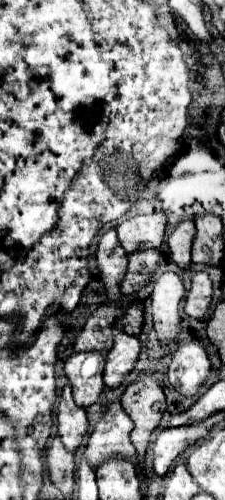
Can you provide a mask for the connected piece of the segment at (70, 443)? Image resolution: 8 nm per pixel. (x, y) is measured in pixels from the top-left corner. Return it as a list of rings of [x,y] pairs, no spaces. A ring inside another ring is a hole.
[[[64,386],[62,394],[60,394],[56,416],[58,416],[58,434],[62,438],[62,444],[70,452],[74,452],[80,446],[82,436],[86,434],[88,418],[86,418],[86,410],[76,406],[76,402],[70,394],[70,386]]]

